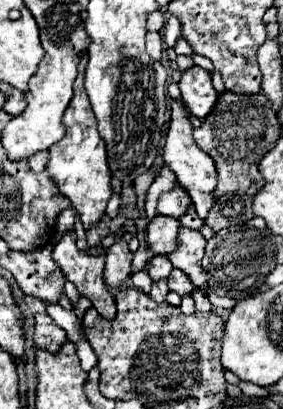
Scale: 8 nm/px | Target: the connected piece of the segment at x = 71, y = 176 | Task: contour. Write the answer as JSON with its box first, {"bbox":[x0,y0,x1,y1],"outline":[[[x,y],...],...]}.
{"bbox":[47,56,111,230],"outline":[[[87,56],[79,62],[79,74],[75,78],[75,96],[71,104],[67,106],[67,134],[63,140],[53,144],[49,148],[49,160],[47,160],[47,172],[57,190],[71,200],[73,210],[79,214],[79,220],[83,222],[83,228],[89,230],[95,226],[107,208],[107,202],[111,198],[111,174],[105,158],[105,142],[101,142],[101,136],[97,134],[97,120],[93,118],[93,110],[89,106],[89,100],[85,98],[83,88],[83,74],[85,74],[85,62]]]}

